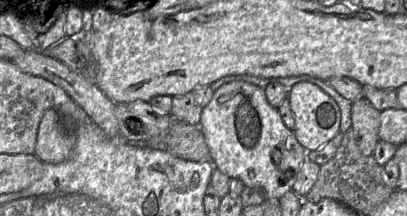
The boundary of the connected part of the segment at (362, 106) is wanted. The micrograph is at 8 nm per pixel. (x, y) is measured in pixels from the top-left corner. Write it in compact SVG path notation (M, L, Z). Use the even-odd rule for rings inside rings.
M365 98L351 103L351 129L363 155L372 155L379 141L380 111Z

